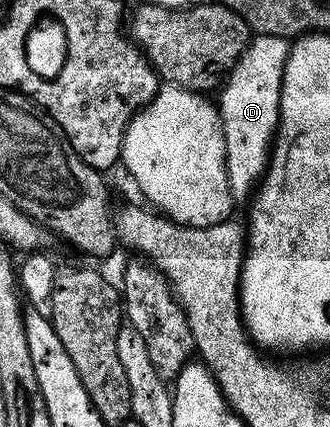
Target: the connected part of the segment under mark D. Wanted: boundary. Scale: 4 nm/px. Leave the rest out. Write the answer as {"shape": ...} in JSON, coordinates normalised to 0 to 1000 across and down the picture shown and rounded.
{"shape":[[[773,80],[748,98],[742,124],[721,138],[721,150],[697,159],[658,215],[655,248],[673,279],[685,333],[685,403],[697,450],[709,454],[712,468],[742,468],[764,447],[758,429],[779,431],[806,407],[818,347],[842,302],[855,183],[879,103],[882,94],[833,82]]]}

